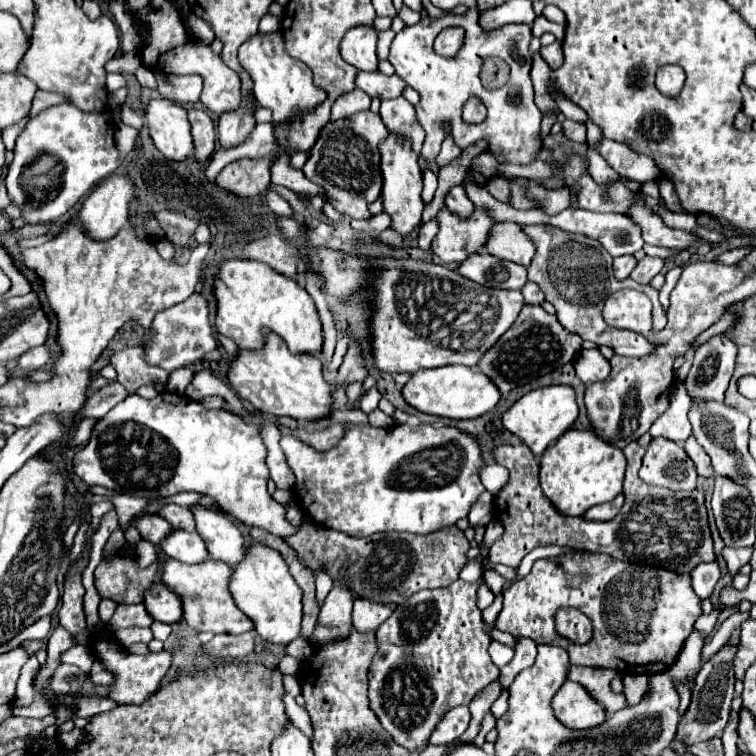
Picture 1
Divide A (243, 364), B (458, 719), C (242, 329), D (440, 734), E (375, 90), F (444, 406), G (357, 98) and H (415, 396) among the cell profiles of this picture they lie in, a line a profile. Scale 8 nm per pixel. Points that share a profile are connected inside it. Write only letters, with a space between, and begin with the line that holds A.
A
B D
C
E
F H
G

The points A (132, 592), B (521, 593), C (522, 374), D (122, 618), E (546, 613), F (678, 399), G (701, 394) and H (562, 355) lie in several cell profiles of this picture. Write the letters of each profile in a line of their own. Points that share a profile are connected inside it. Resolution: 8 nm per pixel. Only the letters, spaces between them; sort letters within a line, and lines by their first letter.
A
B E
C H
D
F
G

